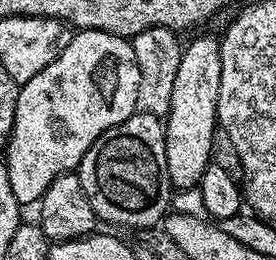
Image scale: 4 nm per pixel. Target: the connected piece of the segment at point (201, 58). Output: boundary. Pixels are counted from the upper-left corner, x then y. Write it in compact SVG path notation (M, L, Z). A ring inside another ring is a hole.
M217 36L198 37L195 41L186 41L184 52L180 59L180 67L176 67L176 83L172 86L172 107L164 118L166 126L166 158L168 159L168 175L170 176L171 186L175 190L193 189L198 184L198 180L204 175L204 171L212 164L212 154L214 152L214 138L218 124L218 96L220 95L220 63L222 62L222 43Z

